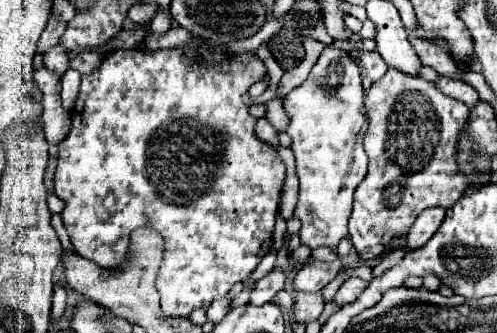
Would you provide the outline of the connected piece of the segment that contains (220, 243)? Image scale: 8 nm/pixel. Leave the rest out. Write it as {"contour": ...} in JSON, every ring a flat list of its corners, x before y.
{"contour":[[184,45,178,49,158,49,158,51,144,51,144,49,116,49,108,53,102,65,92,71,90,75,82,75,80,93,76,105,72,109,72,127,68,137,58,145,58,165,54,171,54,193,64,201,64,227,70,235,70,241,86,259,100,263,104,267,118,265,128,251,128,237,136,227,142,227,150,221,166,239,166,253,164,261,156,279,156,289,160,293,160,309,170,317,188,317,194,309,208,309,214,297,224,297,230,287,238,281,244,281,248,273,256,269,260,259,268,253,268,243,274,231,274,219,280,203,282,183,286,179,286,167,278,157,276,149,254,133,254,117,248,113,248,103,244,103,242,95,256,83,262,75,266,75,264,63,254,53,226,53,220,47,206,49,206,47,192,47]]}

